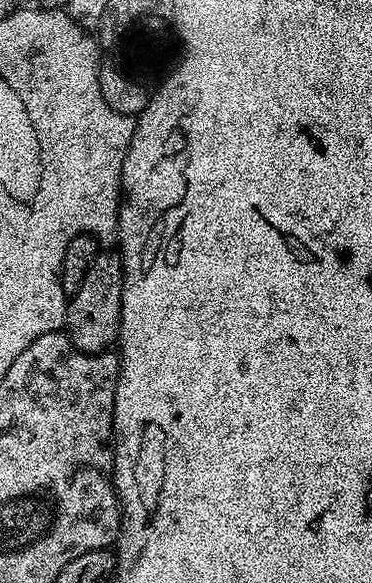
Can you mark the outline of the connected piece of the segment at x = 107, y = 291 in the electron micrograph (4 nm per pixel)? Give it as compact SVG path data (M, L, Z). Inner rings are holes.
M113 248L98 249L89 261L87 276L79 284L79 292L68 299L65 308L64 329L77 350L101 354L110 349L121 336L121 309L123 308L123 260Z

